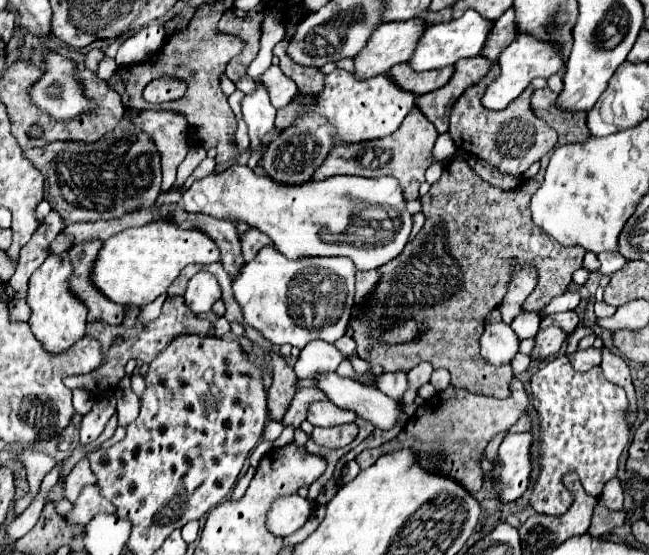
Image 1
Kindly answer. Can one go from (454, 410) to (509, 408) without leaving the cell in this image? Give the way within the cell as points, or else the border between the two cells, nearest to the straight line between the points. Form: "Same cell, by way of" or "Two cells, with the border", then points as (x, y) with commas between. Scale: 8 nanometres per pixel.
Same cell, by way of (481, 411)

